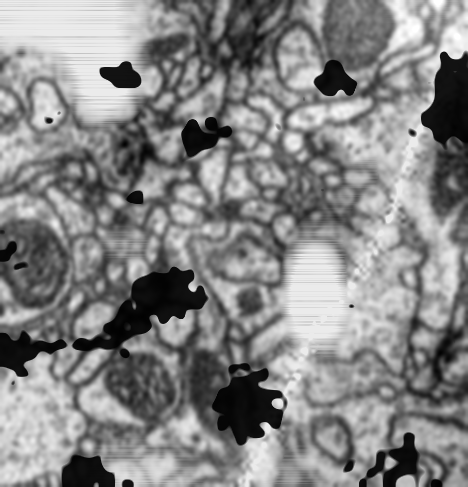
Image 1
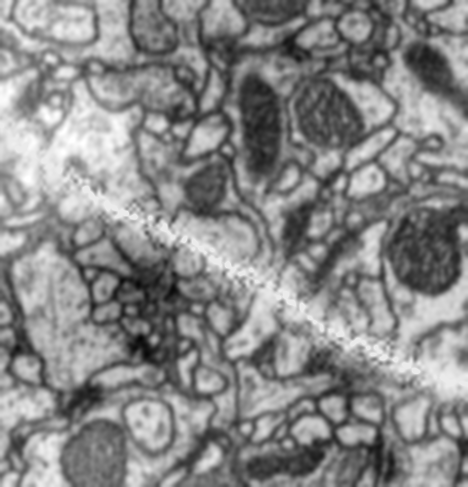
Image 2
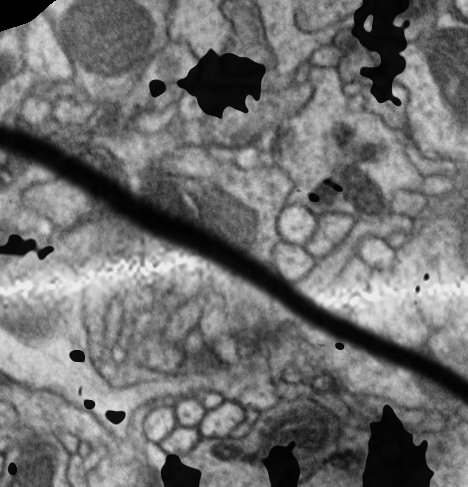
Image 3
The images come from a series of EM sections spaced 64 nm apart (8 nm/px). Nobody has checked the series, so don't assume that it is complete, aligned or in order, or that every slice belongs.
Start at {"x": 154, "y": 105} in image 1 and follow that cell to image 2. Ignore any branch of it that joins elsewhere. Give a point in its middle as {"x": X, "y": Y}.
{"x": 308, "y": 405}

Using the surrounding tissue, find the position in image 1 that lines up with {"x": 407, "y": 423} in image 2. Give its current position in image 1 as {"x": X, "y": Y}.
{"x": 49, "y": 99}

